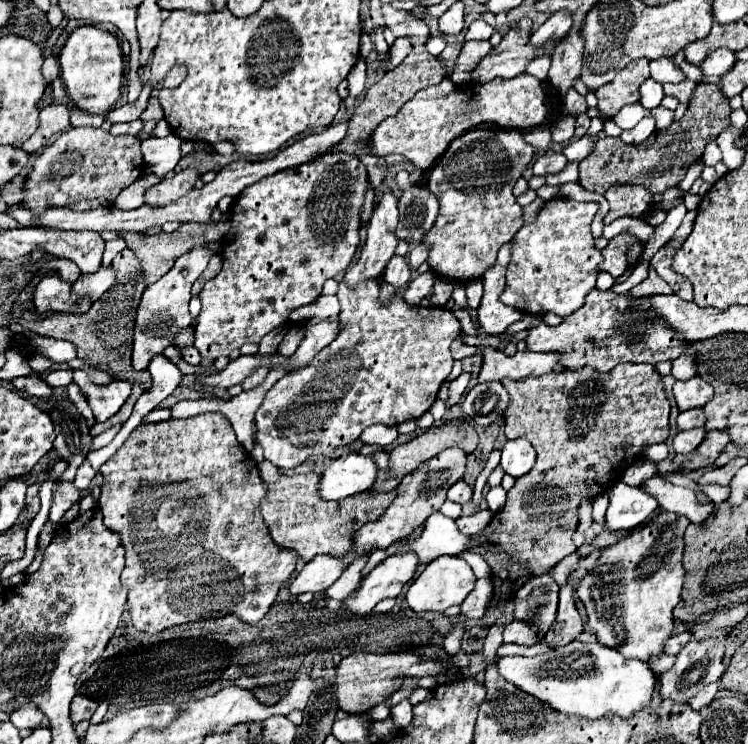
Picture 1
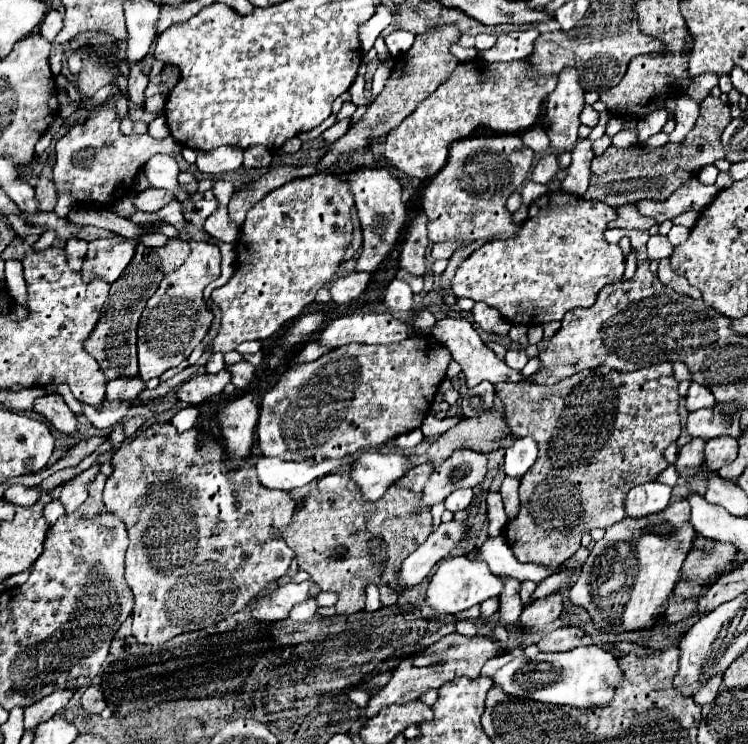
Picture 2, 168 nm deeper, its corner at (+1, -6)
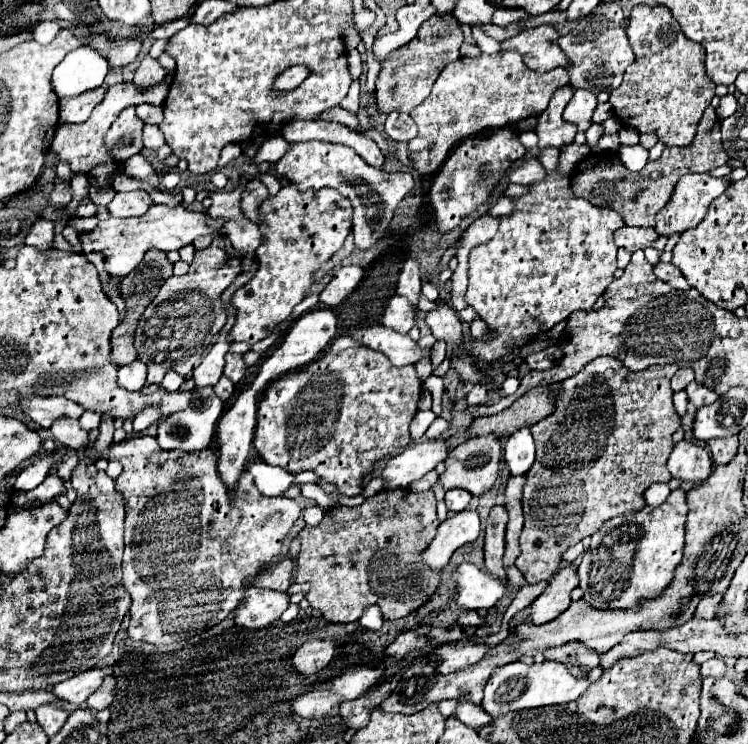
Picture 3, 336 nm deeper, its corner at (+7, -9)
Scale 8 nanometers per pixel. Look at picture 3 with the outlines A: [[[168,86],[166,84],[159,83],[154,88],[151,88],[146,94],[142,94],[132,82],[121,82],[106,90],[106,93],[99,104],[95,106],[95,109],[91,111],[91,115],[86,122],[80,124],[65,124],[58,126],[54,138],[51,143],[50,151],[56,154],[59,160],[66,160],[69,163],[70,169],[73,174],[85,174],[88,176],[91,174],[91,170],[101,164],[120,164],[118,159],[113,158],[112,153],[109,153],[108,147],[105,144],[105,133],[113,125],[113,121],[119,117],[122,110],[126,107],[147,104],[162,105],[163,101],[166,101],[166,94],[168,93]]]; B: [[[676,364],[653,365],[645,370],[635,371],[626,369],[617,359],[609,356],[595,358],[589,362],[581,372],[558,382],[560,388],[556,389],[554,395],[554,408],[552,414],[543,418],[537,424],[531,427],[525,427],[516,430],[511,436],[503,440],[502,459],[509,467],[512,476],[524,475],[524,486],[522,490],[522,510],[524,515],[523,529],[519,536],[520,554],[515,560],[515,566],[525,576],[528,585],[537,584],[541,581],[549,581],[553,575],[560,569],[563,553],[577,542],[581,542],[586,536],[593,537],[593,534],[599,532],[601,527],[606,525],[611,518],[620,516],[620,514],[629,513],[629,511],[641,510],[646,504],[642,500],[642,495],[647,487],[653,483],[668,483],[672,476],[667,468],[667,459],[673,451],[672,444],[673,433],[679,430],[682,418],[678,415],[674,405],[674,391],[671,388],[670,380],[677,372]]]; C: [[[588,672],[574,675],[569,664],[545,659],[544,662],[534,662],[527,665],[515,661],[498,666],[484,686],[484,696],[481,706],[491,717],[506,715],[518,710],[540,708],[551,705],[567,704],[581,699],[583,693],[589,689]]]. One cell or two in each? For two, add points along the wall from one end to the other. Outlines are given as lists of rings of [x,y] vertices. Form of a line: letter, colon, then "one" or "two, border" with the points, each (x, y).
A: one
B: two, border (530, 427), (529, 431), (535, 446), (535, 456), (524, 475)
C: one

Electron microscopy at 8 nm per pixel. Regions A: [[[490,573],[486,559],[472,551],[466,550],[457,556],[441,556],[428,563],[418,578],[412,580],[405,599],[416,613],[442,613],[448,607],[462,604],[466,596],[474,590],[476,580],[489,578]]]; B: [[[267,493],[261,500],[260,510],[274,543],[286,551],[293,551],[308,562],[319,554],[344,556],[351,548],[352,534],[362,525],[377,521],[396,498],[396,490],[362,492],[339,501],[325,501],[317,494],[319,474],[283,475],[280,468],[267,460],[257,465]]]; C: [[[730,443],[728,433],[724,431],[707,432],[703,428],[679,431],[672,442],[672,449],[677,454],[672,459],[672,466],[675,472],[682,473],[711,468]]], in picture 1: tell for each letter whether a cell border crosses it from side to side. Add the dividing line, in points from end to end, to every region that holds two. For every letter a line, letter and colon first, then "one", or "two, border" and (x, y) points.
A: two, border (457, 556), (469, 565), (477, 578)
B: one
C: two, border (707, 432), (699, 444), (691, 451), (677, 454)

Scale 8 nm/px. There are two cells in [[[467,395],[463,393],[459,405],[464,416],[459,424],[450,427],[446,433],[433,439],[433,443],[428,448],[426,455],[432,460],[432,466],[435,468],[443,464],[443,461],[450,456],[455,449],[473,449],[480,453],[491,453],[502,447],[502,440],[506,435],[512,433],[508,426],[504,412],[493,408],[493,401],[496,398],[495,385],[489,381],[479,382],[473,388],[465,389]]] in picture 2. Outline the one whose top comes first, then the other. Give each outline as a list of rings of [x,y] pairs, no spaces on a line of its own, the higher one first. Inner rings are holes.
[[[482,381],[473,388],[465,389],[464,392],[467,392],[467,395],[463,393],[459,401],[464,418],[479,417],[485,411],[492,410],[496,398],[493,383]]]
[[[492,408],[479,417],[463,417],[459,424],[433,439],[426,455],[432,460],[432,466],[437,468],[455,449],[473,449],[487,454],[496,451],[502,447],[501,439],[511,433],[504,412]]]

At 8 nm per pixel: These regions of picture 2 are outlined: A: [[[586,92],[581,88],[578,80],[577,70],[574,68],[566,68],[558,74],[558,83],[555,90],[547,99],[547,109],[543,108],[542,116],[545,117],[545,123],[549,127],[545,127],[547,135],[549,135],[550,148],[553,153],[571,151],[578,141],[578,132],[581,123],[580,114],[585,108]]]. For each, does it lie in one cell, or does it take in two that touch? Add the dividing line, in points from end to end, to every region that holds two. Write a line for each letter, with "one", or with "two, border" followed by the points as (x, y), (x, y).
A: one

